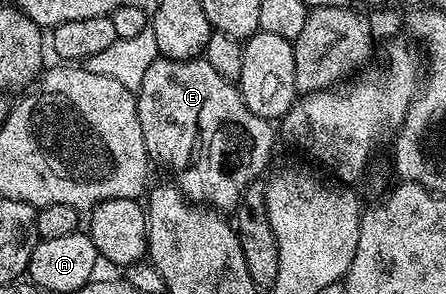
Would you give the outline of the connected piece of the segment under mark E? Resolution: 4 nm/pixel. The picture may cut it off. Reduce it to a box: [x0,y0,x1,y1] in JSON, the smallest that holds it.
[136,58,275,210]

